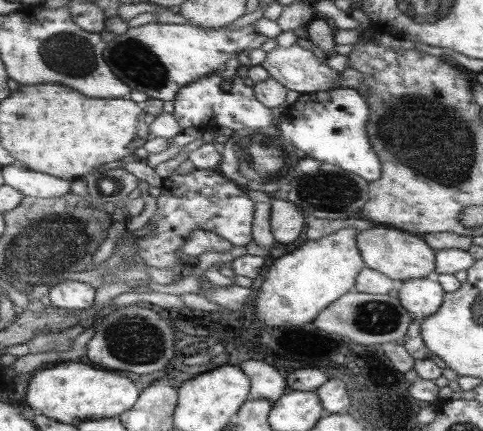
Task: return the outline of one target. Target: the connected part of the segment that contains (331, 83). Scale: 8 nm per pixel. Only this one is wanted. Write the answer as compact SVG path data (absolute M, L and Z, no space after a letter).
M295 43L289 47L276 45L273 50L266 53L261 66L265 67L270 72L271 77L279 81L284 87L300 94L311 94L338 88L336 81L340 77L340 72L328 67L326 58L325 62L322 62L310 49L304 49Z

